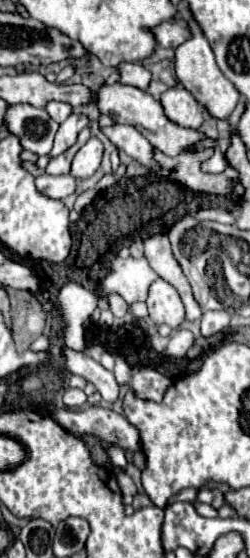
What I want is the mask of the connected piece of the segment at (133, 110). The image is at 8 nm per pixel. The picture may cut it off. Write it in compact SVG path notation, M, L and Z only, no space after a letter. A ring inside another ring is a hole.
M103 85L97 91L97 107L101 113L109 115L113 121L117 123L127 123L133 125L153 147L157 147L159 151L163 151L165 155L179 155L181 151L189 151L195 149L195 145L199 141L205 141L207 135L203 135L201 131L195 129L185 129L173 121L169 121L163 113L163 107L159 101L155 101L149 93L141 93L139 89L127 87L127 85Z

